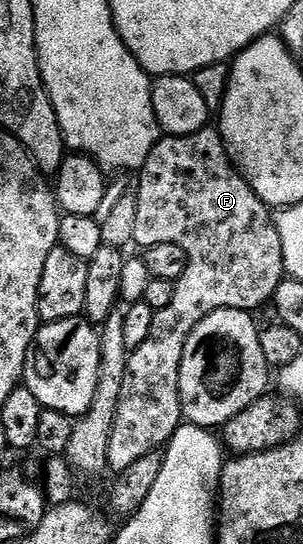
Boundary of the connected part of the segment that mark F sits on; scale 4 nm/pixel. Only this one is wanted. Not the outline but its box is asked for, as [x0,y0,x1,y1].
[107,126,285,474]

